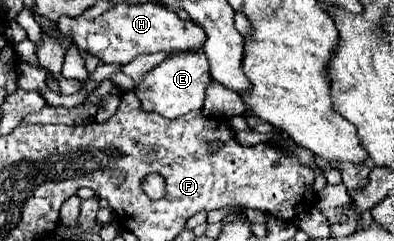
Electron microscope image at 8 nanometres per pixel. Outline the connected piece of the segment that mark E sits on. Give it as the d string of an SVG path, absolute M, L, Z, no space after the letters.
M173 53L169 59L165 59L161 65L141 77L141 81L135 85L135 95L141 109L145 109L147 113L159 113L165 119L175 119L203 107L209 81L211 73L205 53Z

